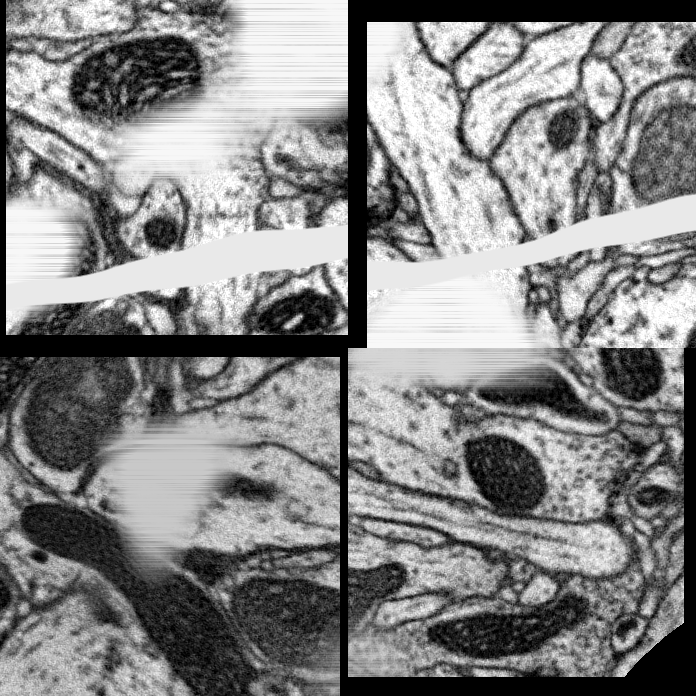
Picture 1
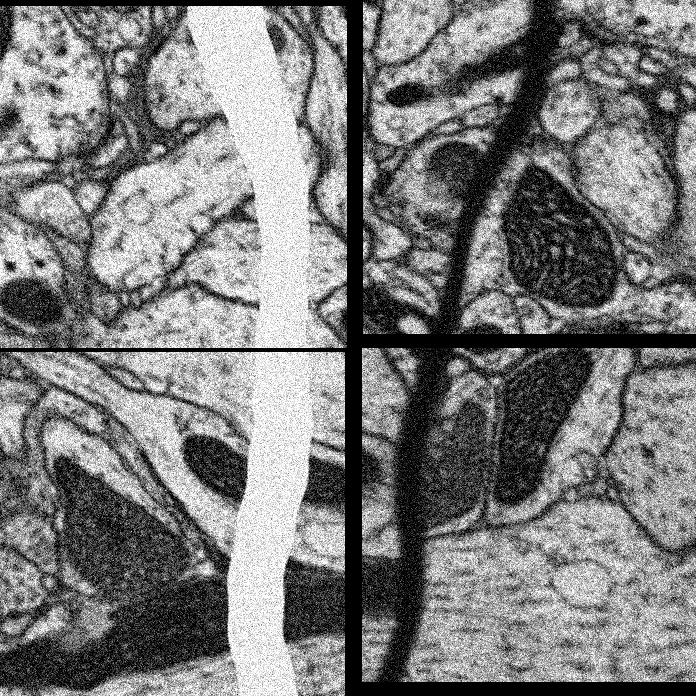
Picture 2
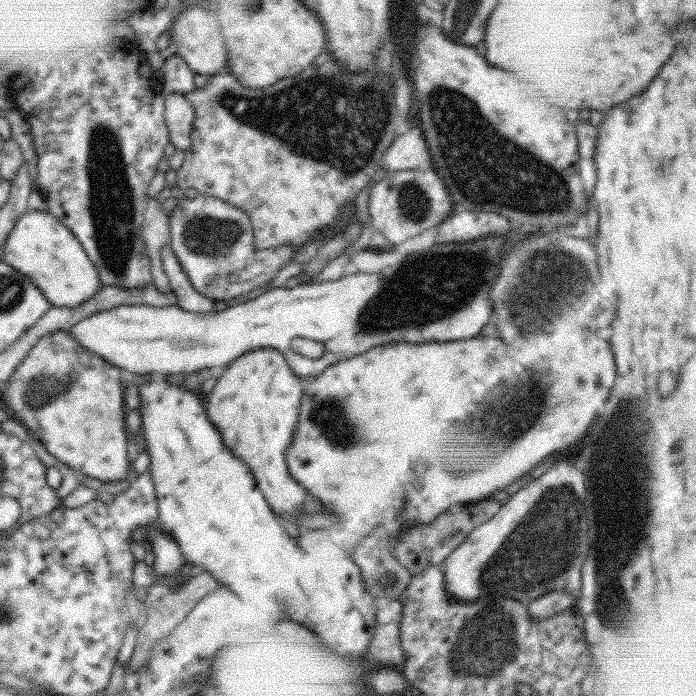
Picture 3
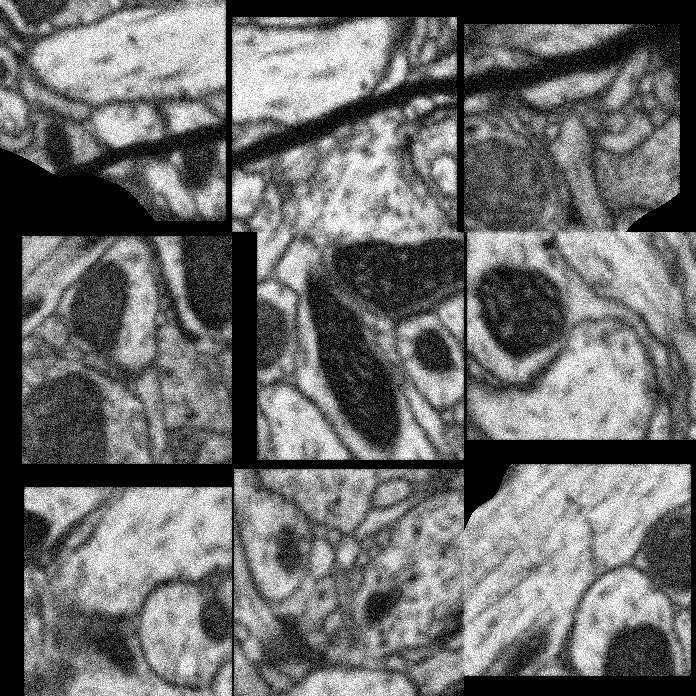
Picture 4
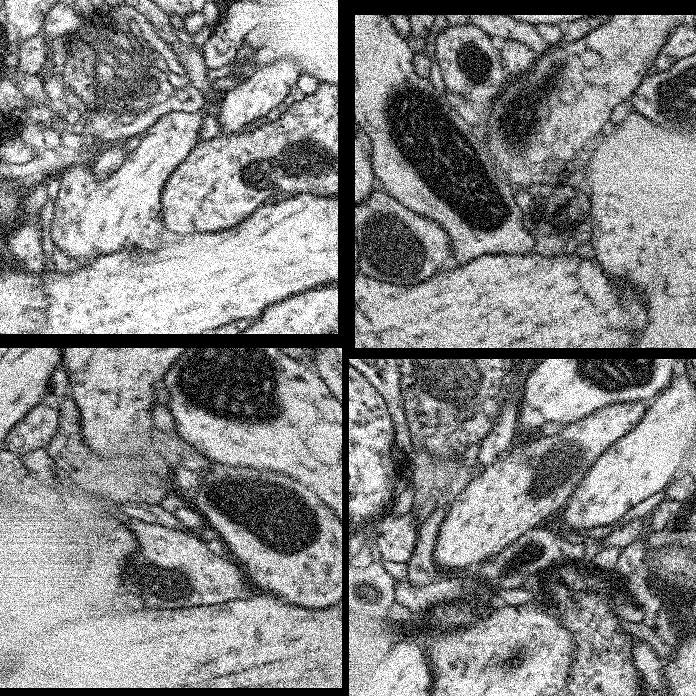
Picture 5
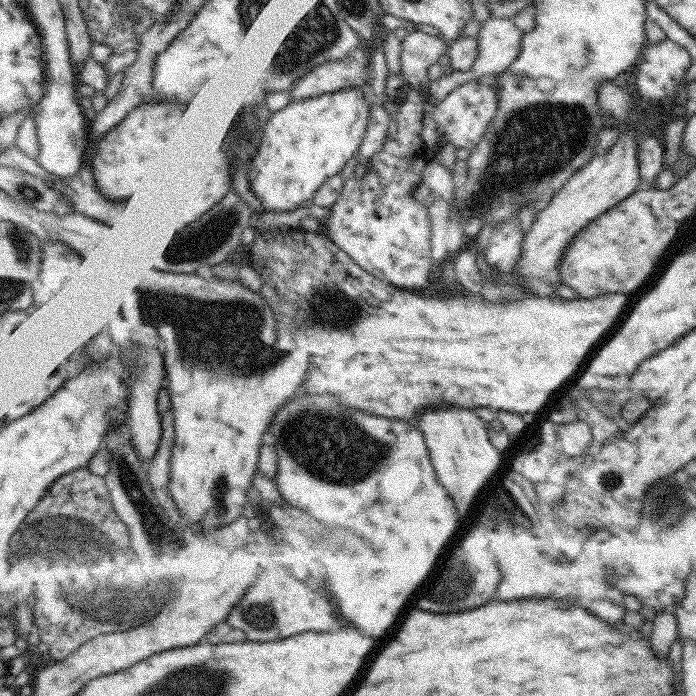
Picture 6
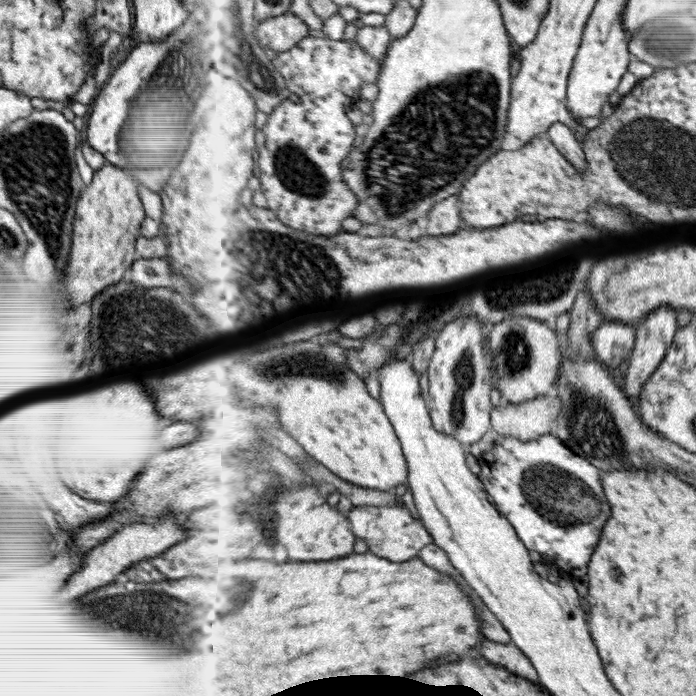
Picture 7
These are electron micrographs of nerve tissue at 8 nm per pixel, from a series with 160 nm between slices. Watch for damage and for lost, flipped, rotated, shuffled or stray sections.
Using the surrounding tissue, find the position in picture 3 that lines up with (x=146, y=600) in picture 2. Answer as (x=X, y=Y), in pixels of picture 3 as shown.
(x=597, y=532)

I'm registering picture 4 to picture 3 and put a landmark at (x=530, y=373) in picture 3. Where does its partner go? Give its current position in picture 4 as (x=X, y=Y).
(x=650, y=637)

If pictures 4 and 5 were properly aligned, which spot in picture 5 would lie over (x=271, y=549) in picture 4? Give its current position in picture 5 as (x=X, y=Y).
(x=17, y=211)

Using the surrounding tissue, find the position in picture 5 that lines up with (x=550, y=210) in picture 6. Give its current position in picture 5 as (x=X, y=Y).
(x=135, y=155)

